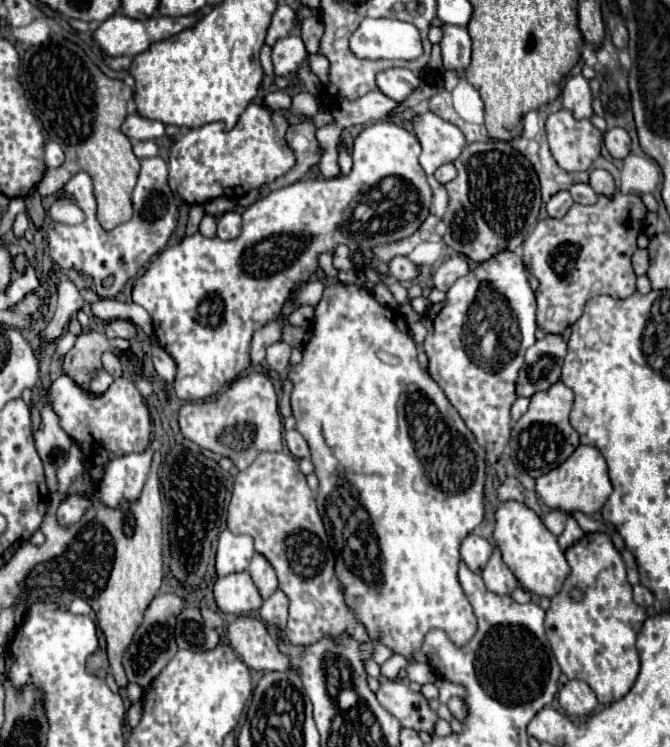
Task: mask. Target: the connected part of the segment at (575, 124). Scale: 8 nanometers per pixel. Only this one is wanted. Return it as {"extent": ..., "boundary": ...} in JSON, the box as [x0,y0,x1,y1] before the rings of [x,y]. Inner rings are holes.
{"extent":[545,109,603,173],"boundary":[[[565,109],[551,113],[545,121],[547,141],[557,165],[569,173],[587,171],[601,153],[603,133],[589,119],[573,119]]]}

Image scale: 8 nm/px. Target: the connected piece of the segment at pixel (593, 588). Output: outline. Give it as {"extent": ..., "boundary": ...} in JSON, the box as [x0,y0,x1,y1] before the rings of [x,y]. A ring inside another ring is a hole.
{"extent":[545,533,647,705],"boundary":[[[587,533],[565,551],[565,557],[571,573],[561,591],[551,597],[545,633],[561,671],[569,679],[589,683],[599,703],[609,705],[621,699],[637,679],[639,655],[635,639],[647,615],[643,607],[633,603],[625,563],[605,533]],[[573,587],[579,587],[585,593],[583,601],[573,601],[569,597]]]}

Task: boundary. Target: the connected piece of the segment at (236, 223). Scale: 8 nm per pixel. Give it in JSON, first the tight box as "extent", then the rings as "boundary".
{"extent":[217,211,241,239],"boundary":[[[227,211],[217,219],[217,237],[235,239],[241,231],[241,215],[237,211]]]}

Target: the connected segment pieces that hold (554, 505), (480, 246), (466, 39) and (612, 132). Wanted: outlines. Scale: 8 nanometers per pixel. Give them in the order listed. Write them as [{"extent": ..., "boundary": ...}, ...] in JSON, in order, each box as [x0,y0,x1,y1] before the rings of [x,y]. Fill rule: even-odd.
[{"extent":[535,445,611,515],"boundary":[[[579,445],[565,463],[561,463],[553,471],[549,471],[537,479],[535,491],[537,491],[539,501],[543,501],[551,509],[581,511],[585,515],[593,515],[593,513],[601,511],[601,507],[605,505],[605,501],[611,495],[611,481],[607,475],[607,463],[595,447]]]},{"extent":[443,141,541,263],"boundary":[[[485,141],[485,143],[469,143],[463,153],[455,159],[457,177],[445,185],[449,193],[449,205],[443,215],[443,223],[447,227],[445,231],[445,243],[455,249],[457,253],[483,263],[495,253],[509,249],[515,251],[525,237],[531,233],[531,229],[537,223],[539,207],[541,207],[541,193],[539,193],[539,177],[533,169],[533,165],[523,157],[511,143],[507,141]]]},{"extent":[439,25,471,75],"boundary":[[[443,25],[443,39],[439,45],[445,71],[455,71],[457,75],[463,75],[471,63],[471,37],[467,29],[457,25]]]},{"extent":[605,127,631,159],"boundary":[[[613,127],[605,133],[605,147],[615,159],[625,159],[629,155],[631,137],[623,127]]]}]

